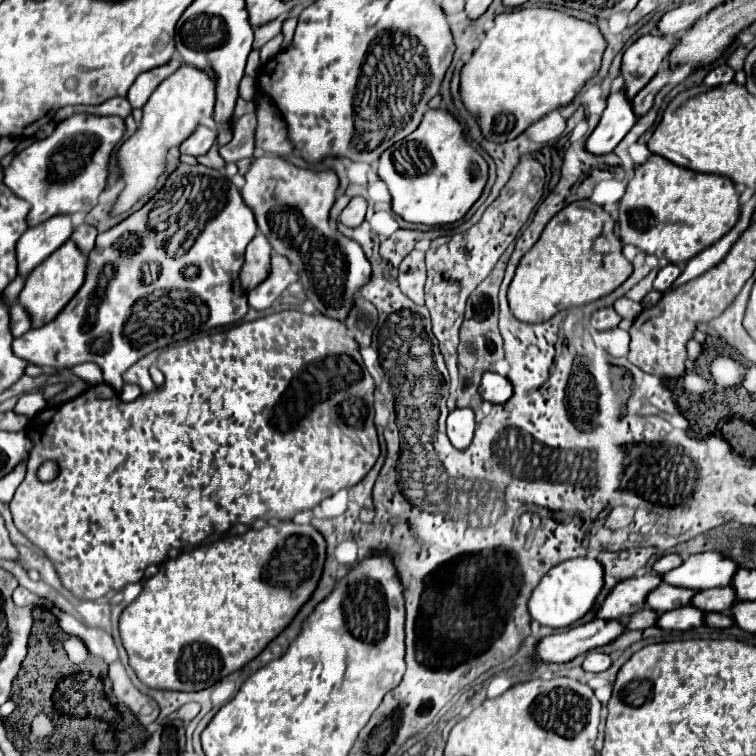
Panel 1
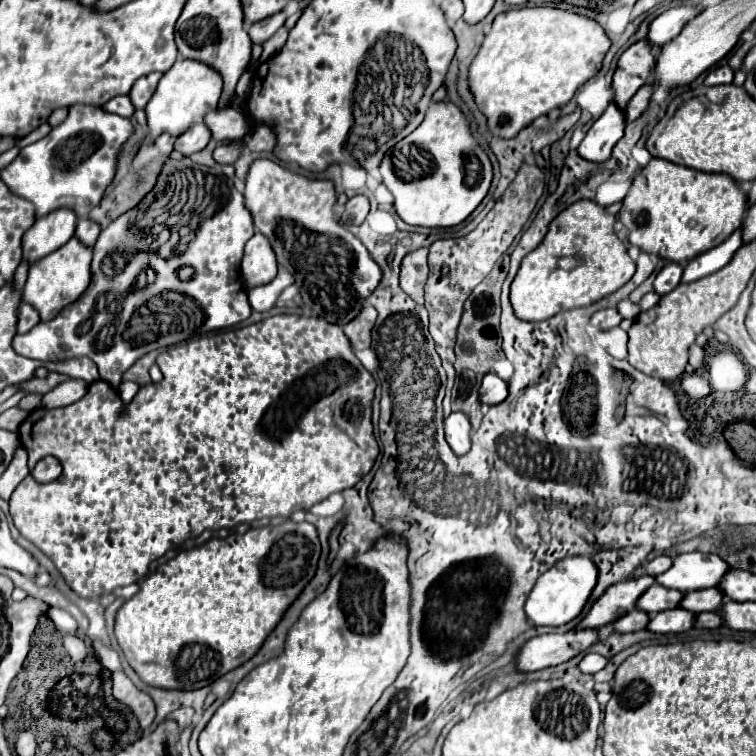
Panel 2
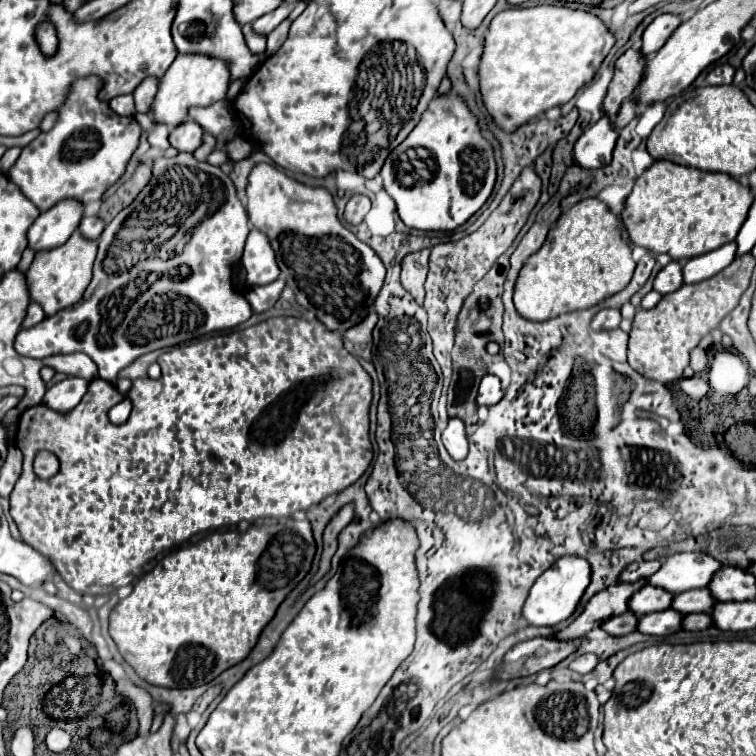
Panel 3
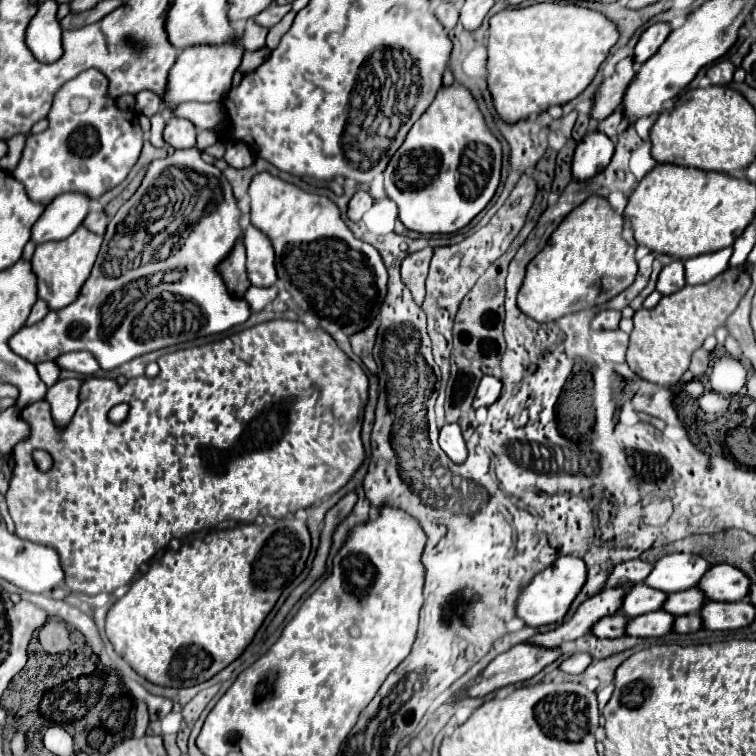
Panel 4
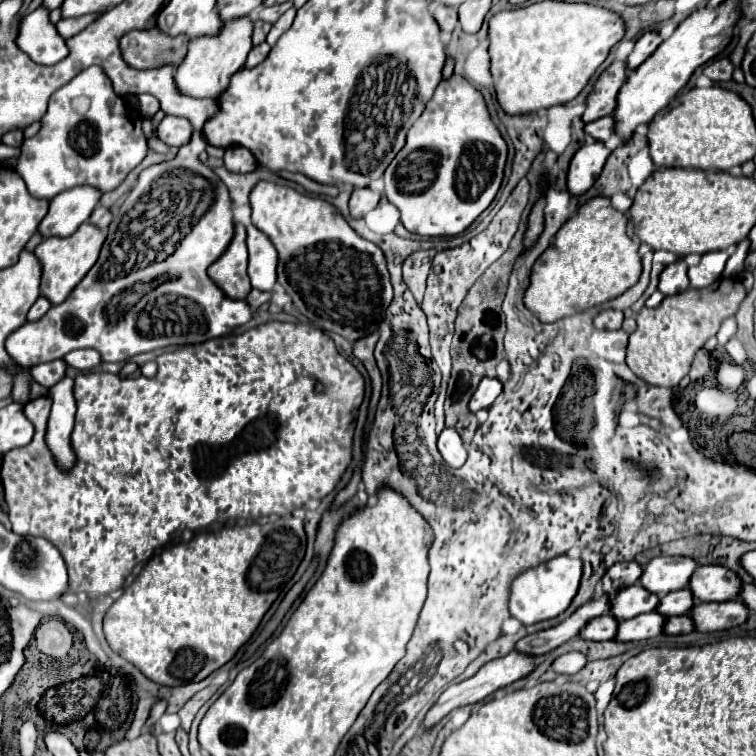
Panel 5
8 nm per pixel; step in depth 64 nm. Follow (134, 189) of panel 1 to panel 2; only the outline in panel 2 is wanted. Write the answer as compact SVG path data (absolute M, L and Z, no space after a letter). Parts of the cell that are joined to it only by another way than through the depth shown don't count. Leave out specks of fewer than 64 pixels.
M178 58L178 62L162 76L158 82L158 88L154 96L150 98L146 106L146 138L144 146L152 146L158 136L164 132L176 140L180 134L184 134L194 122L200 122L208 112L216 110L216 102L220 98L220 74L212 70L210 66L204 66L202 62L190 62L184 58Z

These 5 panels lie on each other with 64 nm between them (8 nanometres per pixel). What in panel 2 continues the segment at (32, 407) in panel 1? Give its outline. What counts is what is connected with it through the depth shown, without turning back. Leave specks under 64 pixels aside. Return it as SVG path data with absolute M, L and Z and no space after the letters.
M26 394L26 396L20 400L20 404L18 404L18 408L26 410L26 412L32 412L32 410L36 410L36 408L40 408L40 406L42 406L42 396L40 396L40 394Z

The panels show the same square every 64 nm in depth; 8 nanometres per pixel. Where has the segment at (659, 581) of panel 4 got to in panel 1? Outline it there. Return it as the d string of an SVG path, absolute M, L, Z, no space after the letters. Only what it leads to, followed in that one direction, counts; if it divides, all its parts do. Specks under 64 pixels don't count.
M702 552L694 556L686 556L684 562L662 576L664 582L680 588L692 590L708 590L730 586L734 574L738 572L738 564L730 558L716 552Z

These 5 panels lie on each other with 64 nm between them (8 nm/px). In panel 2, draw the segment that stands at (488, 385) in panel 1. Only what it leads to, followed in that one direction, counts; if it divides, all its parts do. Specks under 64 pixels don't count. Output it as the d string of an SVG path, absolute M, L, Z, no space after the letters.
M486 374L480 386L480 400L484 404L500 404L508 398L508 384L496 374Z

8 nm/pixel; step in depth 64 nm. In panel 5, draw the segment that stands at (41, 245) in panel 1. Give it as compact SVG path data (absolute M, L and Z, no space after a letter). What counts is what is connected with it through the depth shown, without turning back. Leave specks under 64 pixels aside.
M84 186L58 194L56 198L52 198L48 214L42 218L38 232L42 234L42 238L50 238L50 236L64 238L74 234L74 230L88 220L100 196L102 194L98 190Z

